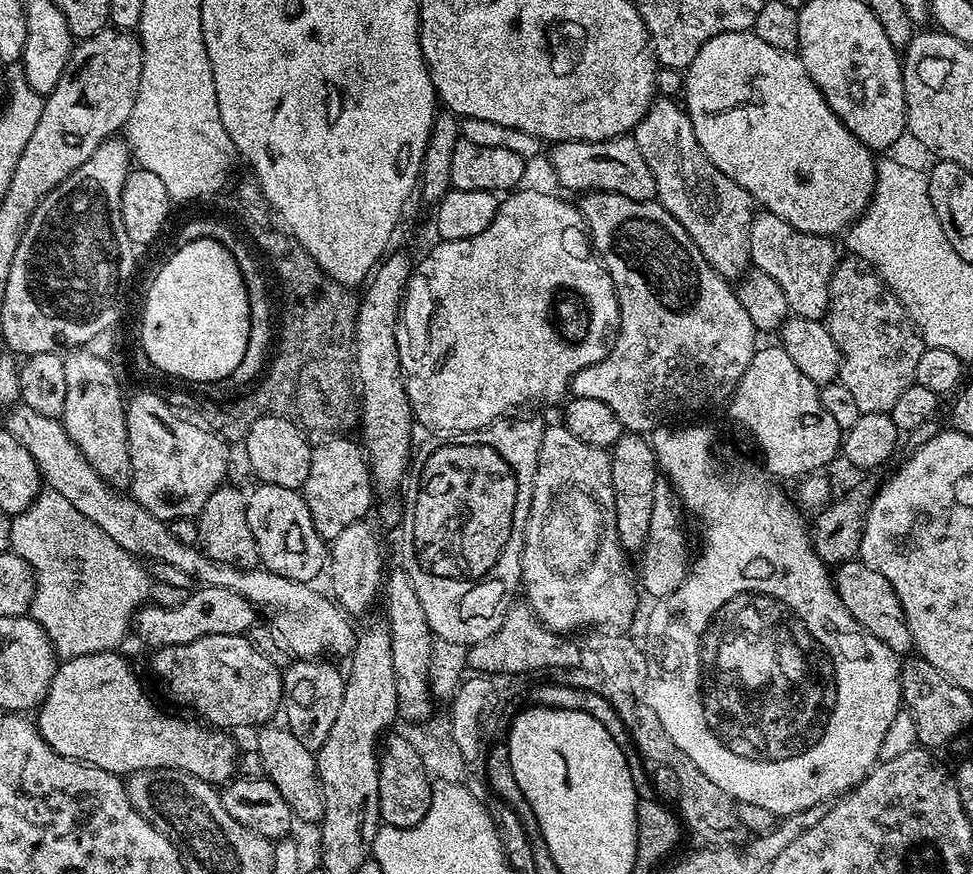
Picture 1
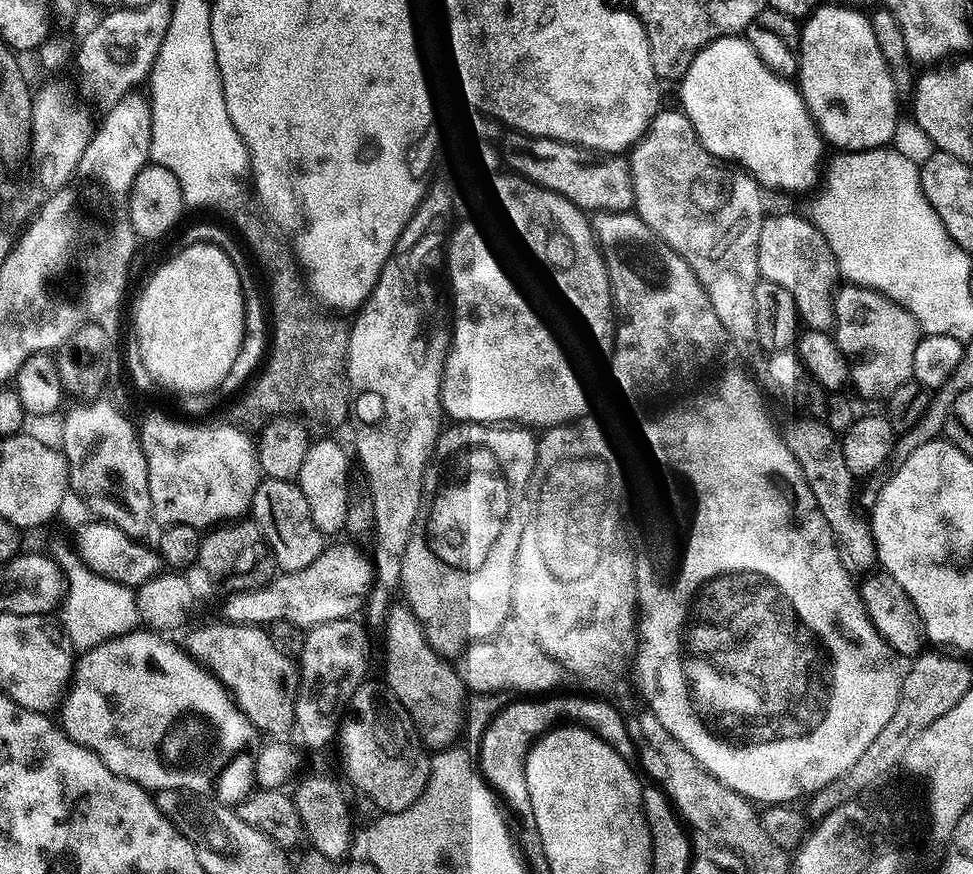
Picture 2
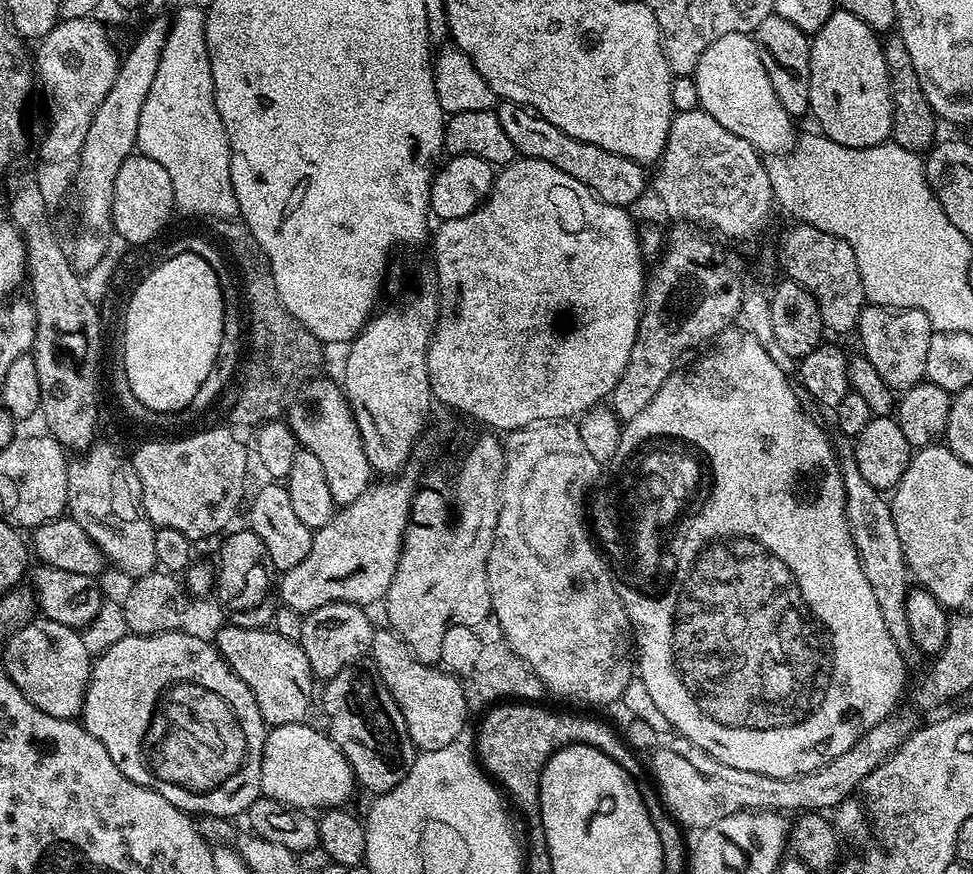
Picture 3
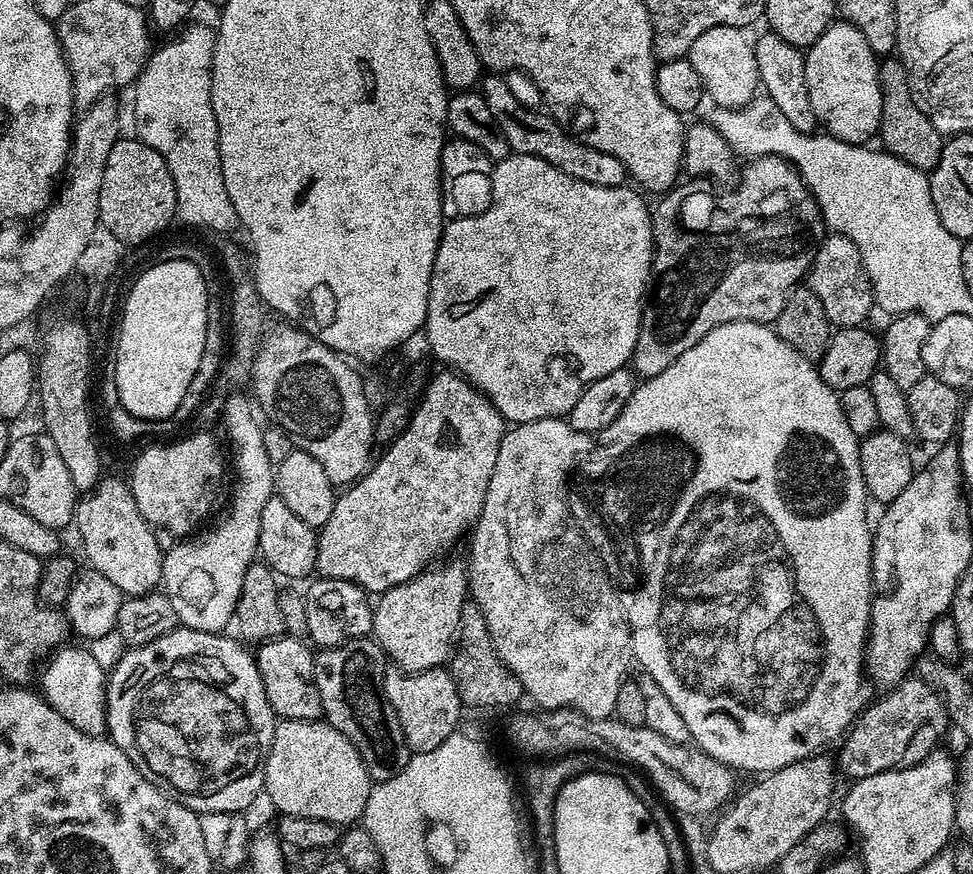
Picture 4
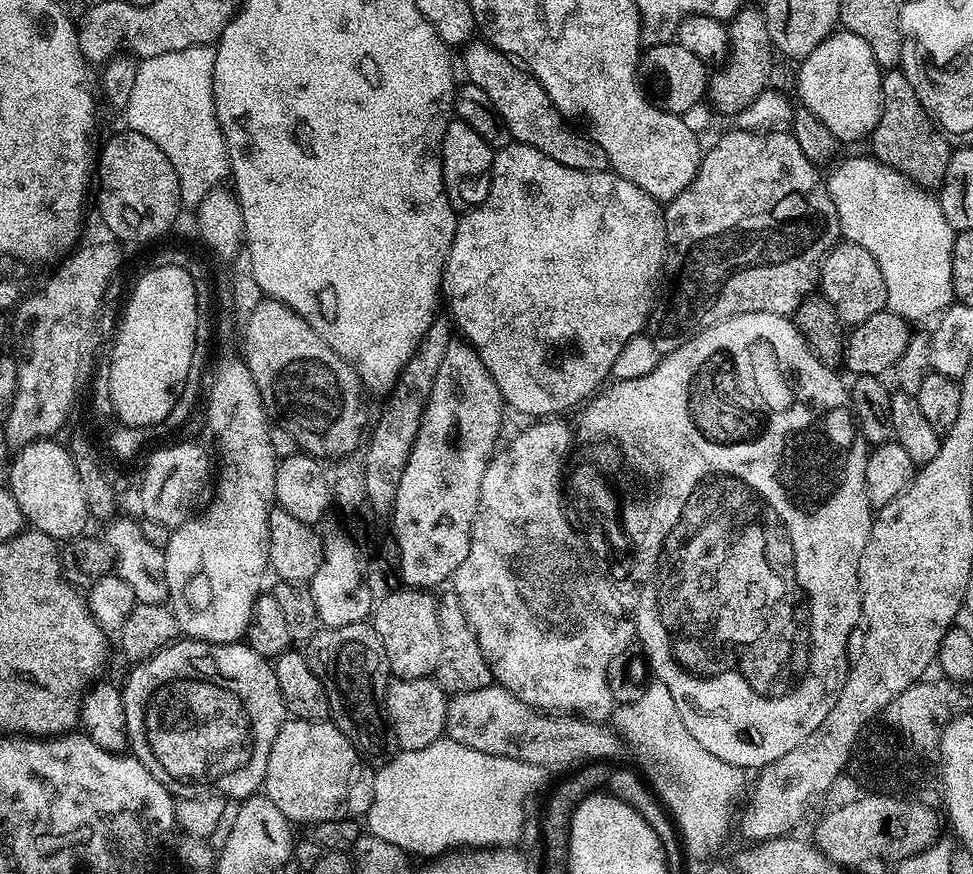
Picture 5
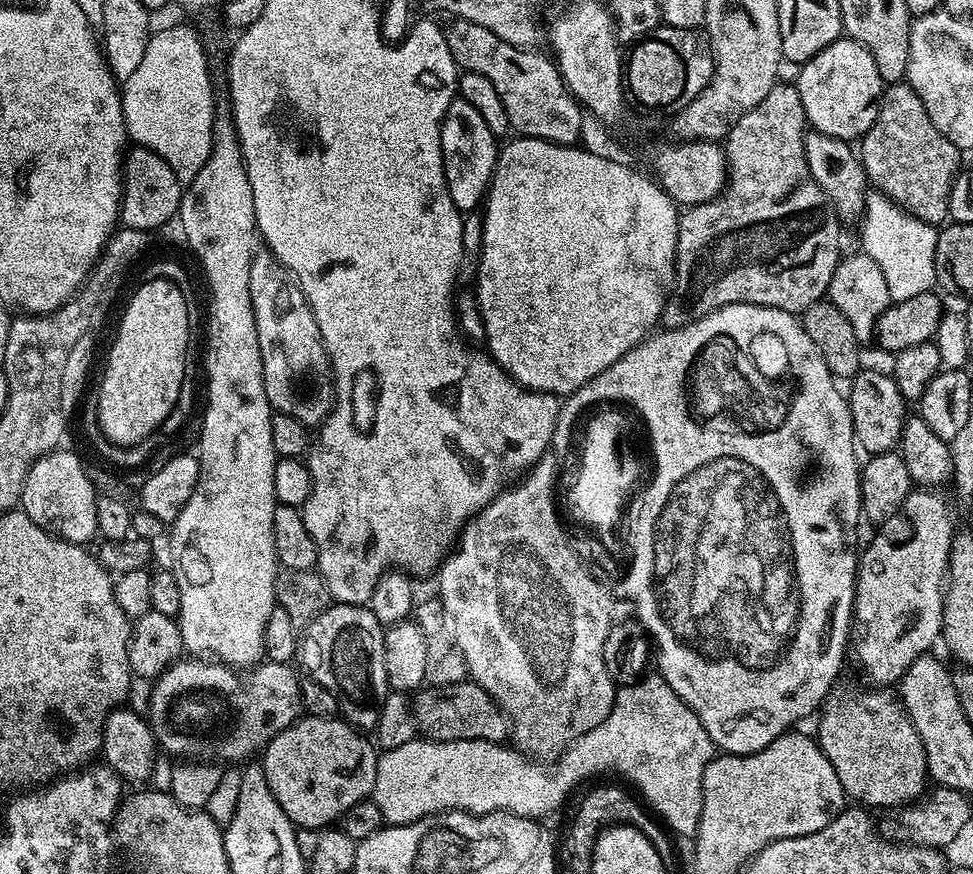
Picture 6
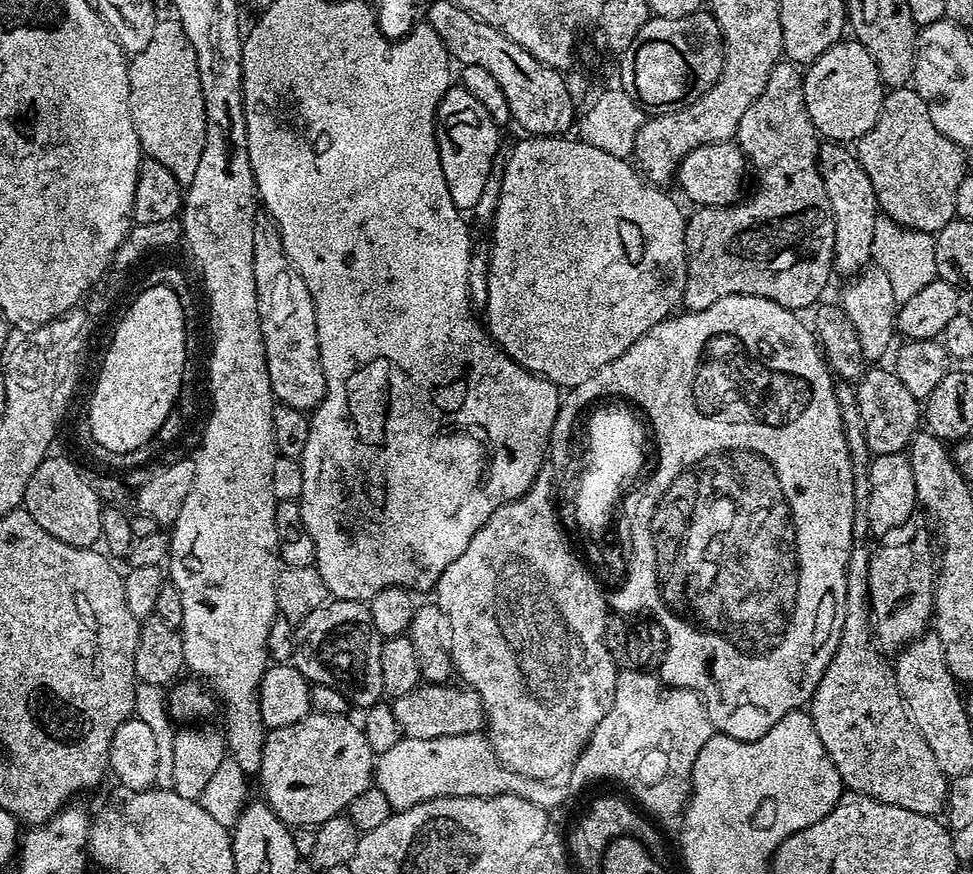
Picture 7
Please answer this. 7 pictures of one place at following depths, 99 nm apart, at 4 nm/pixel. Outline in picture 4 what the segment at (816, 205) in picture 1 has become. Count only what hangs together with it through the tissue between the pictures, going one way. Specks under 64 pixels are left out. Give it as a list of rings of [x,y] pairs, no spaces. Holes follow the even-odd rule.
[[[730,26],[711,28],[702,34],[702,38],[698,38],[698,42],[694,42],[688,52],[686,58],[694,70],[698,70],[698,78],[702,78],[705,93],[713,100],[713,105],[721,108],[745,108],[752,103],[761,87],[756,50],[750,36],[748,40],[748,34],[745,29]]]

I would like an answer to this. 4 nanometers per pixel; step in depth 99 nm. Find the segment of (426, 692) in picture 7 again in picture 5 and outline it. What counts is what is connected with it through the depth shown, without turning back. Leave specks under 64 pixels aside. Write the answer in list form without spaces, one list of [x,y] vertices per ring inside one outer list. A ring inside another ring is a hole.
[[[493,682],[482,690],[455,693],[446,710],[447,739],[482,750],[486,754],[550,766],[611,761],[620,752],[622,740],[611,727],[575,714],[553,714],[532,708],[512,692]]]

